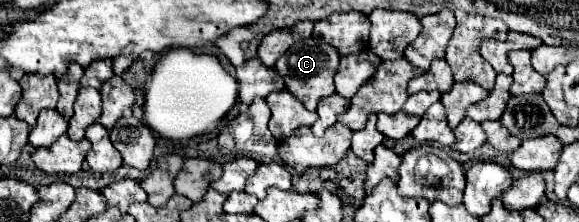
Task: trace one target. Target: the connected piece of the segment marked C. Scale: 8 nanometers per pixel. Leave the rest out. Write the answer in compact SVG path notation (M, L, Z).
M310 37L306 41L294 43L278 59L276 71L284 77L286 89L292 91L292 95L296 95L304 103L304 107L308 111L316 111L318 101L322 97L326 97L326 95L334 93L334 81L332 79L334 79L334 73L338 71L338 61L340 61L340 55L332 45L328 45L328 43L324 43L324 41L316 39L316 37Z

